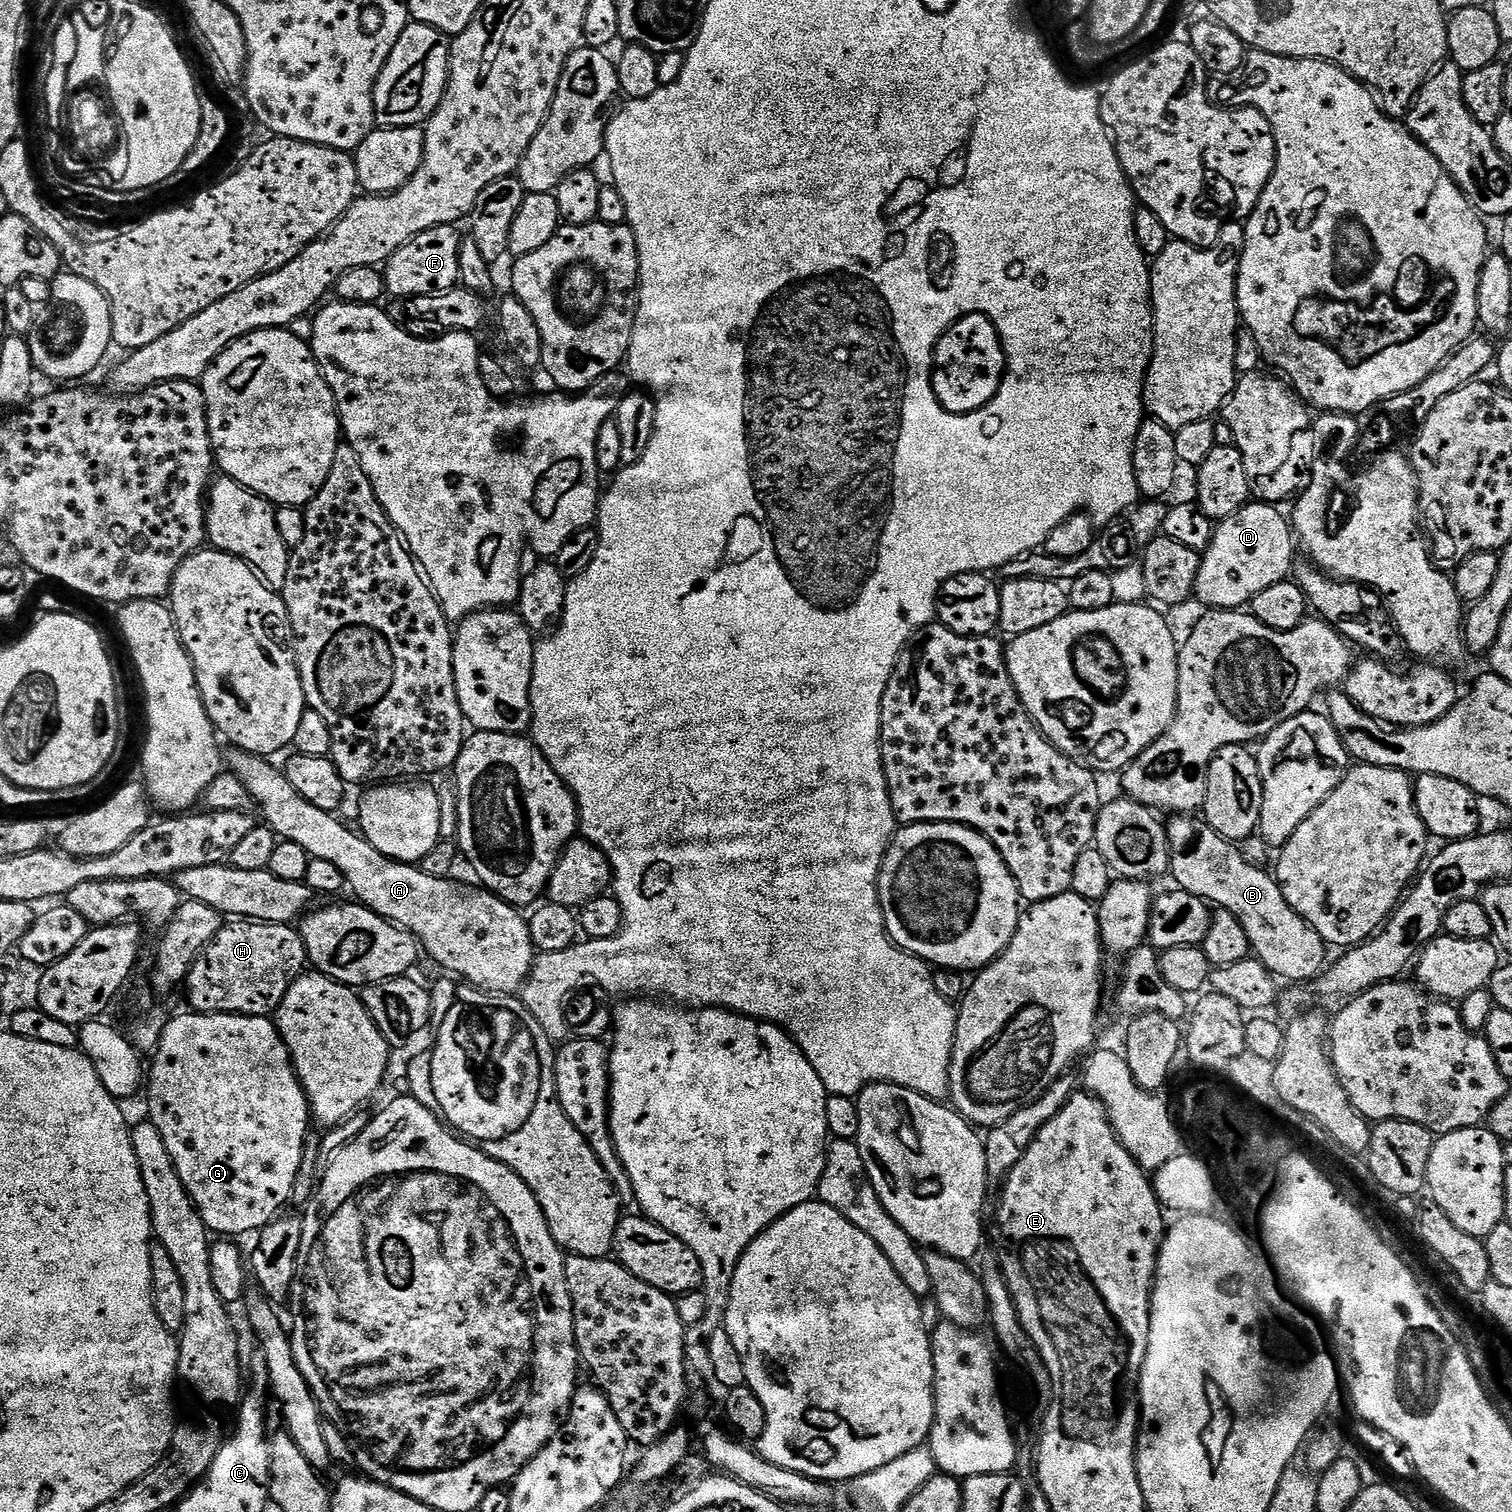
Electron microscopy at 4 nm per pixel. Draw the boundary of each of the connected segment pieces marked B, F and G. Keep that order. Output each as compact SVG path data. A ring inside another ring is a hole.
M1176 814L1167 821L1168 849L1170 850L1170 876L1176 879L1175 887L1186 894L1194 894L1207 900L1209 905L1224 908L1246 930L1250 938L1252 952L1268 970L1279 979L1291 983L1313 981L1324 970L1328 962L1326 943L1311 926L1296 913L1282 894L1281 886L1275 877L1263 867L1248 861L1243 851L1233 841L1222 838L1213 828L1196 814Z
M451 224L434 226L402 245L382 268L387 295L392 298L438 296L441 292L449 292L457 287L460 279L458 254L462 236L456 231Z
M185 1011L185 1016L176 1016L167 1021L164 1033L158 1042L156 1051L151 1057L152 1068L146 1072L146 1092L148 1090L147 1119L158 1126L162 1139L166 1142L166 1150L170 1150L170 1158L174 1158L174 1166L186 1186L192 1201L200 1212L209 1233L219 1234L224 1238L240 1238L243 1232L259 1233L273 1220L281 1215L280 1207L292 1199L294 1182L298 1178L298 1170L302 1166L304 1140L310 1131L310 1109L308 1096L296 1076L296 1068L292 1064L292 1055L284 1045L275 1023L266 1016L234 1016L231 1014L197 1014Z

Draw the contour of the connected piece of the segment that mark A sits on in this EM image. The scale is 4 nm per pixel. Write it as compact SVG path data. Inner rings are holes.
M239 750L229 753L229 756L228 753L226 756L227 771L235 774L244 783L252 796L253 805L257 809L260 807L259 815L262 820L264 815L263 823L271 828L280 840L298 842L298 846L302 846L302 850L306 850L311 859L331 862L333 866L338 866L338 870L342 870L344 875L345 885L350 892L352 888L353 894L356 895L353 897L385 920L391 920L393 924L411 932L419 940L421 949L427 955L429 952L448 971L445 973L470 983L475 988L482 988L485 992L516 994L523 989L532 972L532 965L536 962L538 949L532 944L527 919L523 915L520 917L519 907L507 904L501 896L495 896L483 887L471 888L470 885L459 884L456 878L447 876L434 878L416 864L403 864L400 860L391 860L386 854L374 850L374 846L370 846L370 842L365 840L355 827L347 828L339 820L339 815L311 805L291 785L285 773L272 765L271 759Z

